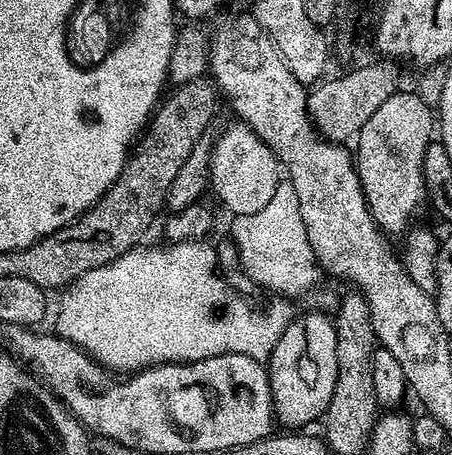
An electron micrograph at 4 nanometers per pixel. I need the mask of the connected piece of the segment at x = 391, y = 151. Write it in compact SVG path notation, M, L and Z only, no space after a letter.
M398 92L387 96L379 108L375 108L371 120L363 124L363 128L357 133L355 139L355 165L357 175L361 181L361 187L365 192L365 199L369 204L369 210L373 214L377 226L386 235L404 235L410 229L413 217L417 209L426 201L426 188L424 182L424 154L427 152L429 143L435 138L435 114L416 92Z

